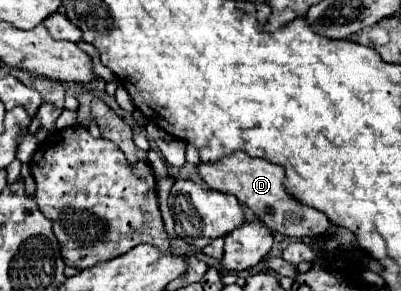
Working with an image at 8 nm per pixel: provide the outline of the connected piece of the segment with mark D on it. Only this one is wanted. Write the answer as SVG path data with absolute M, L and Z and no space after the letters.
M237 151L233 155L221 157L217 163L199 163L199 175L203 181L215 189L235 195L241 203L245 203L267 227L277 233L289 237L319 237L329 229L329 219L323 217L321 211L299 203L287 189L285 189L285 169L281 165L269 163L265 159L249 157L245 151Z

